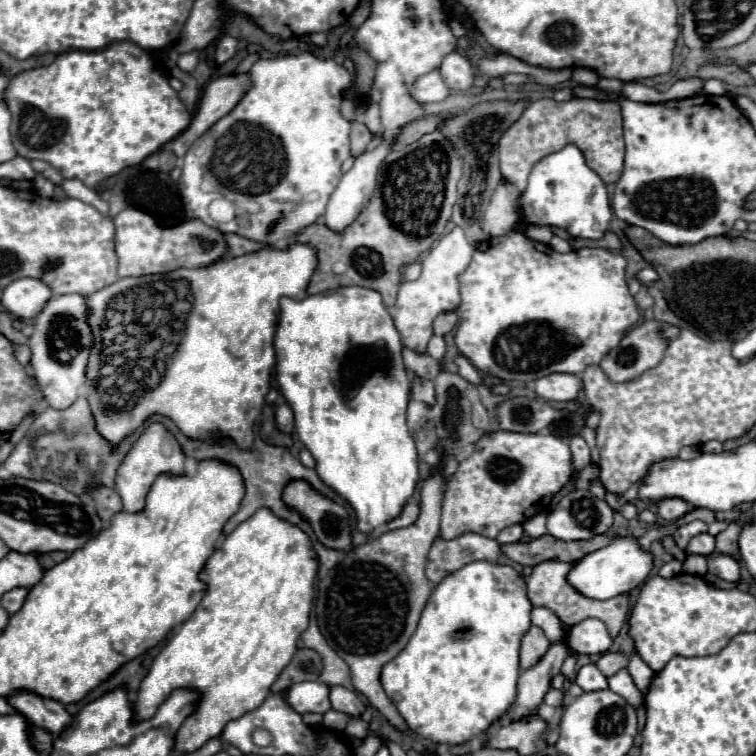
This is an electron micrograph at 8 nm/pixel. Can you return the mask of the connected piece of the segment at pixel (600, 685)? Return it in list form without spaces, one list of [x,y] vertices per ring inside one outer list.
[[[585,664],[579,668],[577,672],[577,680],[575,680],[585,692],[593,692],[593,690],[603,690],[607,688],[607,678],[599,672],[599,668],[595,664]]]

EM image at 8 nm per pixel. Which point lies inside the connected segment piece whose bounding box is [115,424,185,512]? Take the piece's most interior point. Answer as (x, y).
(156, 451)

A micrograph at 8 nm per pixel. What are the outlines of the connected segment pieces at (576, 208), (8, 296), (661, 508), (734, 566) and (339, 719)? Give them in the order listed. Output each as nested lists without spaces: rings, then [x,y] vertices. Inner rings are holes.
[[[565,146],[563,150],[545,156],[535,164],[527,190],[519,198],[519,214],[531,224],[547,224],[567,230],[575,238],[601,238],[613,216],[607,188],[603,180],[585,164],[579,148]]]
[[[19,278],[13,280],[1,296],[1,304],[17,318],[33,320],[47,300],[51,300],[53,292],[43,284],[43,280],[31,280],[31,278]]]
[[[663,498],[657,502],[657,514],[665,520],[675,520],[681,518],[687,512],[687,502],[679,498]]]
[[[723,554],[709,560],[709,572],[723,580],[729,580],[729,582],[739,580],[739,576],[741,576],[739,562],[733,556],[723,556]]]
[[[329,709],[323,715],[323,726],[326,729],[341,731],[345,729],[348,723],[348,718],[350,719],[350,716],[345,713]]]

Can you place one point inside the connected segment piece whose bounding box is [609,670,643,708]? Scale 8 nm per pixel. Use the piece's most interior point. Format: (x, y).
(621, 683)

